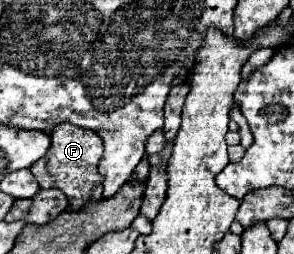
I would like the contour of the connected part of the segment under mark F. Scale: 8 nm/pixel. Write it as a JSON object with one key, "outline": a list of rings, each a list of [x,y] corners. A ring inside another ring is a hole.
{"outline":[[[60,124],[50,134],[52,146],[48,154],[32,164],[32,174],[36,176],[40,188],[58,188],[66,194],[70,208],[80,210],[88,200],[102,198],[102,174],[98,172],[98,162],[104,152],[104,144],[96,132],[84,130],[74,124]]]}

